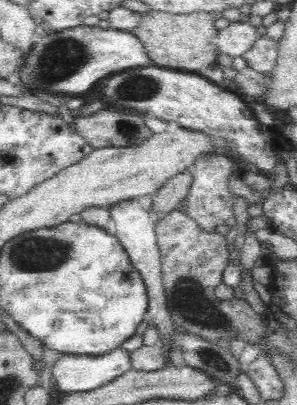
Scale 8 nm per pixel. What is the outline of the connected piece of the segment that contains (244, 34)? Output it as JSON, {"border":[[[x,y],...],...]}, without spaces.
{"border":[[[240,21],[230,23],[227,27],[218,30],[216,47],[218,54],[227,54],[231,58],[239,58],[253,48],[258,39],[257,29],[249,23]]]}

